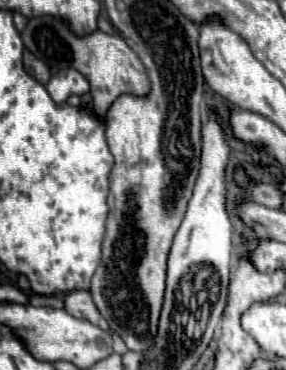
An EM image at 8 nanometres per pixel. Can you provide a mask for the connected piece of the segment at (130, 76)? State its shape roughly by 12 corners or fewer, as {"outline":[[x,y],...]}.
{"outline":[[32,17],[24,47],[90,83],[102,117],[148,77],[120,35],[78,37],[58,17]]}

